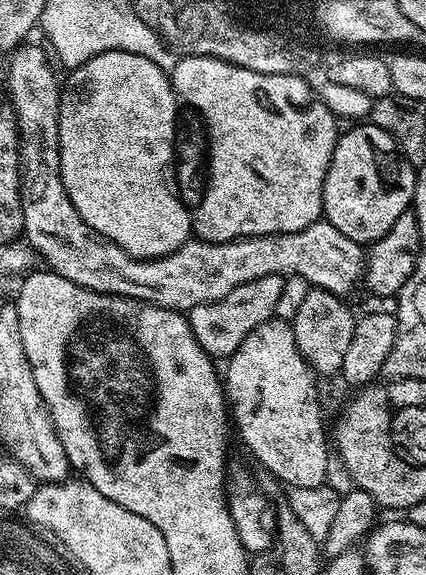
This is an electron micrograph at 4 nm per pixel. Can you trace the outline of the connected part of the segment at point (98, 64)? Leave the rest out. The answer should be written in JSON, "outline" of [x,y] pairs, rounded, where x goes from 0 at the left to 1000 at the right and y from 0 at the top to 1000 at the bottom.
{"outline":[[[293,89],[242,90],[204,104],[190,117],[176,117],[160,123],[162,137],[150,137],[143,150],[143,172],[138,174],[138,285],[143,287],[143,311],[157,341],[167,341],[167,355],[176,355],[176,369],[195,376],[223,403],[232,403],[251,417],[279,424],[308,445],[319,449],[380,449],[406,442],[434,421],[448,414],[448,365],[430,355],[430,348],[415,332],[415,322],[406,317],[406,249],[415,243],[415,195],[420,172],[406,158],[406,144],[399,130],[345,104],[340,97],[322,97]]]}

